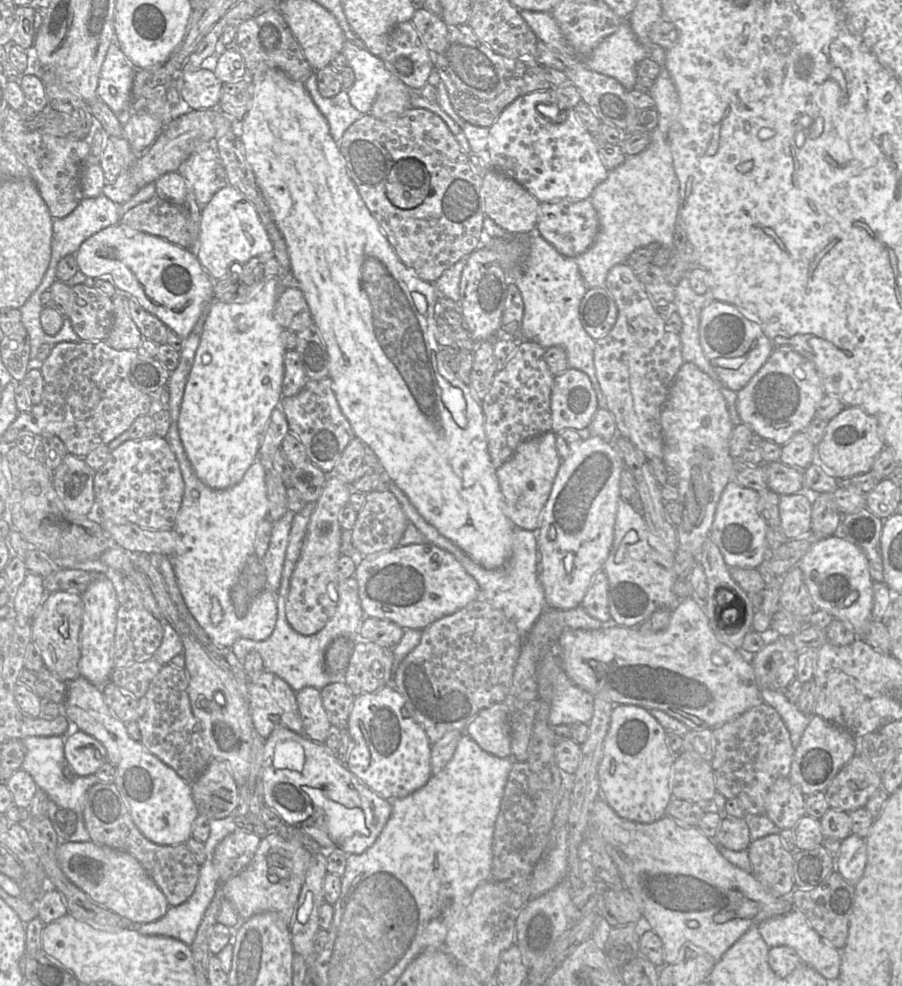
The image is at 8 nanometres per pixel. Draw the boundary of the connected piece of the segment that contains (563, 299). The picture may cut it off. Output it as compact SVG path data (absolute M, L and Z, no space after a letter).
M487 217L483 221L483 234L500 239L506 239L508 236L527 236L528 252L518 256L516 264L512 267L511 283L519 288L524 303L522 325L519 329L521 340L536 342L545 349L552 346L562 347L566 351L569 368L580 370L589 377L597 396L598 409L606 409L606 400L594 366L596 340L585 331L579 316L579 306L588 287L575 259L560 253L537 231L511 233Z

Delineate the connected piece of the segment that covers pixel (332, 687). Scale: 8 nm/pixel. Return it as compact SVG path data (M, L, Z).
M343 680L323 687L320 693L331 725L346 729L355 699L354 694Z

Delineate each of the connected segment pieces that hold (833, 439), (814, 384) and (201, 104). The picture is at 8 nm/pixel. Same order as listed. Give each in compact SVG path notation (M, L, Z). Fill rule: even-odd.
M858 406L846 407L828 421L824 436L816 447L816 461L831 475L844 479L872 469L877 455L886 447L884 432L877 418Z
M780 346L772 351L766 362L750 381L737 391L736 408L743 424L747 424L762 439L781 446L795 434L803 431L815 418L817 405L825 395L826 391L822 379L814 363L793 348Z
M208 69L181 72L176 81L182 100L192 110L209 109L219 105L223 83Z

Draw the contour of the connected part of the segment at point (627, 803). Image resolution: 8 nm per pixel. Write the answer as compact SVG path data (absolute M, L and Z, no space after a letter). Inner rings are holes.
M636 705L614 706L603 743L598 779L601 798L620 817L633 822L649 824L666 815L666 807L672 799L670 779L676 754L668 748L665 734L666 730L650 711Z

